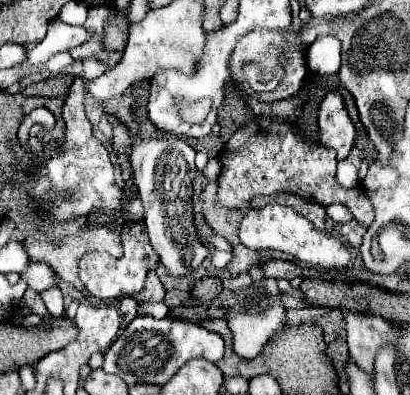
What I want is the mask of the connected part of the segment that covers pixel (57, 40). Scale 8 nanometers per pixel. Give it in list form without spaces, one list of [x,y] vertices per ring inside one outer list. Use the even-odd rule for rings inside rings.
[[[53,18],[47,26],[47,36],[33,50],[29,50],[29,62],[43,64],[51,56],[83,44],[85,40],[89,40],[89,36],[91,34],[83,26],[69,26]]]

